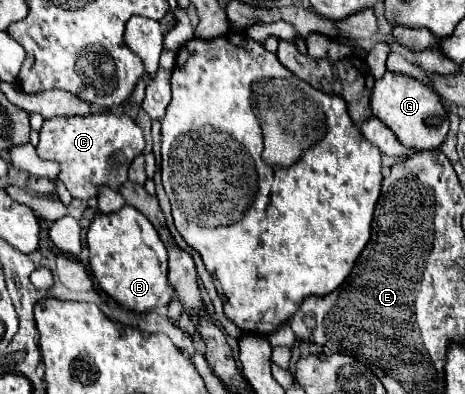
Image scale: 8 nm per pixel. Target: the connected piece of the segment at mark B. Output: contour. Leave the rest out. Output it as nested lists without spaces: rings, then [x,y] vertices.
[[[124,205],[116,213],[98,213],[90,223],[88,235],[90,269],[102,287],[116,303],[130,311],[150,311],[156,305],[168,305],[174,299],[174,289],[168,285],[166,247],[160,241],[152,223],[132,205]]]

